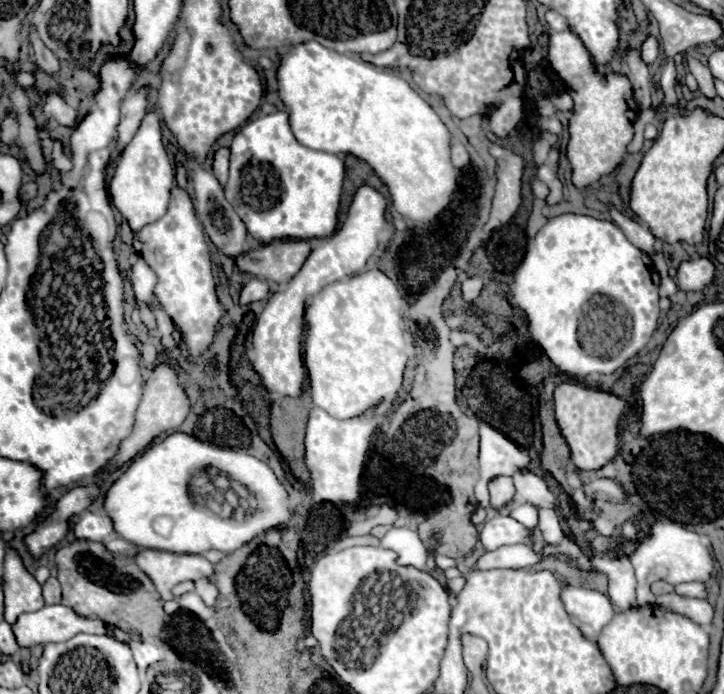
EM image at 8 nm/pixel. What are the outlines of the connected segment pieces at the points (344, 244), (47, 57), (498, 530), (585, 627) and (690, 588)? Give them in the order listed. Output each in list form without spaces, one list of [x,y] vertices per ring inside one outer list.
[[[362,185],[354,201],[350,205],[350,211],[346,215],[344,225],[330,237],[316,239],[314,249],[304,263],[304,267],[298,271],[298,275],[286,285],[284,291],[274,293],[268,305],[264,307],[262,315],[258,317],[254,331],[252,331],[252,347],[247,354],[254,367],[254,371],[260,375],[262,385],[270,393],[271,403],[278,395],[284,397],[298,397],[302,391],[302,381],[306,377],[304,363],[302,363],[302,329],[304,329],[304,301],[306,297],[316,295],[322,287],[328,283],[340,281],[342,277],[350,277],[358,271],[364,271],[368,257],[378,247],[378,233],[384,227],[384,211],[386,211],[386,199],[374,191],[368,185]]]
[[[28,29],[28,39],[30,39],[32,47],[34,47],[34,59],[36,59],[36,63],[38,63],[46,73],[50,73],[50,75],[56,73],[56,71],[58,71],[58,59],[56,59],[56,55],[54,55],[52,51],[48,51],[48,49],[44,47],[44,43],[40,41],[36,29]]]
[[[496,515],[488,519],[480,529],[480,543],[486,551],[494,551],[502,545],[514,545],[514,543],[532,543],[530,531],[520,525],[518,521],[510,519],[508,515]]]
[[[564,587],[562,601],[572,623],[582,631],[586,639],[596,641],[602,627],[610,623],[614,615],[614,607],[610,599],[598,591],[582,589],[582,587]]]
[[[686,583],[686,585],[680,585],[678,589],[678,595],[684,595],[684,597],[700,597],[700,599],[708,599],[708,591],[702,583]]]

